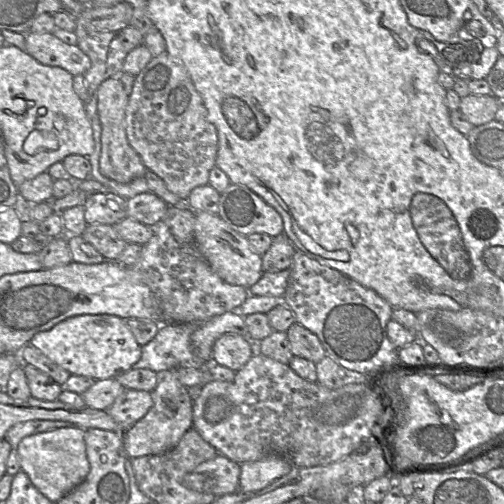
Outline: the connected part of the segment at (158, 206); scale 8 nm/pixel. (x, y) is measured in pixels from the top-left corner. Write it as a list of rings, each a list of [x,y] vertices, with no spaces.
[[[145,192],[127,199],[127,217],[147,226],[161,220],[169,205],[153,192]]]

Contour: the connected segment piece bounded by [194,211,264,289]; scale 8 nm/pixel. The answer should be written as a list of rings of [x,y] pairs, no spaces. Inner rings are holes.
[[[199,211],[195,213],[195,217],[195,243],[212,270],[231,285],[247,289],[254,285],[264,273],[262,256],[252,249],[247,237],[232,229],[218,214]]]

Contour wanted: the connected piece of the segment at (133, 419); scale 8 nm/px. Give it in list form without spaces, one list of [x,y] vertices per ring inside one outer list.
[[[128,389],[105,411],[118,424],[120,431],[126,431],[144,417],[152,406],[150,392]]]

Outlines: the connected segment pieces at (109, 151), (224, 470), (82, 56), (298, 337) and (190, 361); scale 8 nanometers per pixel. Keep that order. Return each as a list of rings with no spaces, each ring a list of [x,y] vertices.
[[[119,77],[104,80],[98,88],[97,110],[101,122],[101,153],[99,159],[100,172],[117,182],[128,183],[135,178],[144,177],[147,172],[140,156],[130,146],[125,128],[125,109],[129,96],[125,93]]]
[[[218,454],[199,464],[183,478],[188,489],[220,497],[239,490],[240,464]]]
[[[28,32],[25,51],[39,63],[61,67],[71,75],[84,75],[91,66],[90,58],[78,45],[69,45],[52,33]]]
[[[295,322],[291,325],[286,333],[294,356],[305,358],[316,364],[327,355],[319,338],[299,323]]]
[[[161,324],[156,336],[147,344],[141,346],[141,358],[133,365],[133,369],[149,369],[156,373],[179,367],[202,369],[204,373],[202,383],[188,388],[193,400],[202,385],[210,379],[205,369],[208,362],[203,362],[192,352],[191,335],[200,324]]]

